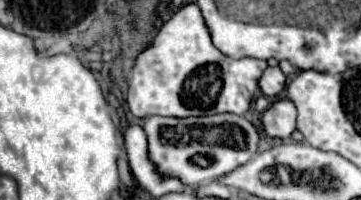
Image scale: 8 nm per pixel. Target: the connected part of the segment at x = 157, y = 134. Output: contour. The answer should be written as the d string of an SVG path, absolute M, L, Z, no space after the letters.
M238 114L196 116L186 120L150 116L144 120L142 128L148 136L150 158L158 170L166 176L178 176L186 184L200 184L232 172L234 168L246 164L256 154L260 144L256 126Z

